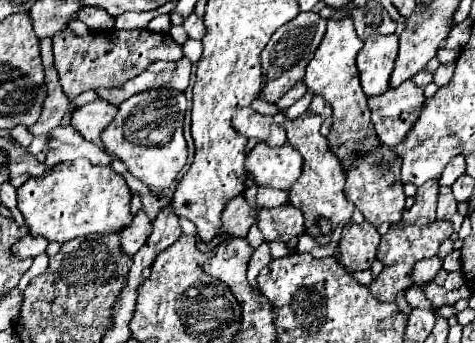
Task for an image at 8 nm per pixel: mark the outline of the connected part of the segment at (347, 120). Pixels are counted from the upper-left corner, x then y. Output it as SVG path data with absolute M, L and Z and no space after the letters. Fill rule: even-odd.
M344 16L340 20L328 20L326 36L322 38L322 44L318 46L314 58L310 60L304 76L308 90L324 96L334 110L332 114L334 124L328 136L328 144L330 150L334 150L334 154L342 160L344 168L350 168L350 156L354 156L354 152L370 152L380 144L374 124L372 120L368 120L370 114L368 96L362 92L360 80L356 80L358 78L356 54L360 52L362 44L364 42L358 38L350 16Z

